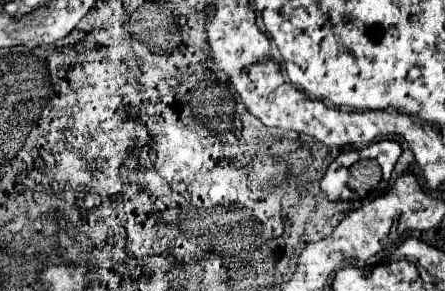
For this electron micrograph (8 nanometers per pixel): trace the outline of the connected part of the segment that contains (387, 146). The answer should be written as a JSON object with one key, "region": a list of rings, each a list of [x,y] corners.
{"region":[[[385,139],[385,141],[377,141],[369,147],[365,147],[363,151],[359,151],[359,157],[361,159],[377,159],[377,163],[381,165],[383,169],[383,181],[381,181],[381,187],[387,185],[389,181],[389,175],[401,155],[401,145],[397,141],[391,141],[391,139]]]}

